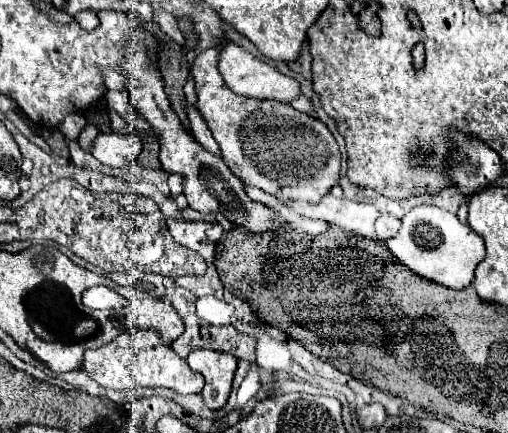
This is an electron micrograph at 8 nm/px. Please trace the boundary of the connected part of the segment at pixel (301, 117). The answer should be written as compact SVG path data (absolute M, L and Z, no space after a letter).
M210 48L206 52L200 52L192 64L190 74L196 82L198 110L202 118L206 120L214 140L220 146L220 154L226 166L246 186L260 188L276 196L278 200L320 202L320 198L328 194L330 188L338 182L338 174L340 174L340 150L334 136L328 132L328 128L324 128L324 124L318 118L298 112L288 104L282 104L278 100L256 100L256 98L234 94L218 72L218 54L220 54L220 48Z

